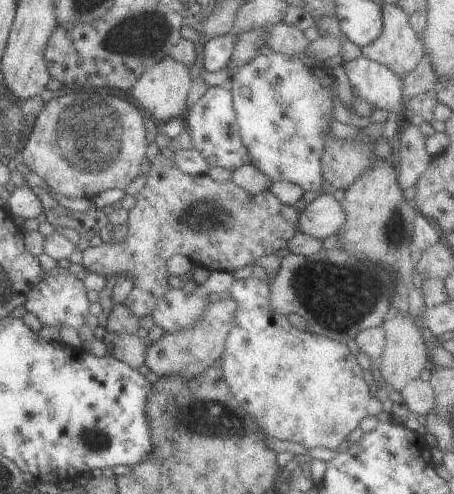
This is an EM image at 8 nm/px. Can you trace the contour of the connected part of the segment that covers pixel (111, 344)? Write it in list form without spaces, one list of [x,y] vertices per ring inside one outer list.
[[[106,331],[102,338],[113,358],[136,369],[144,364],[144,350],[147,342],[137,335],[117,335]]]

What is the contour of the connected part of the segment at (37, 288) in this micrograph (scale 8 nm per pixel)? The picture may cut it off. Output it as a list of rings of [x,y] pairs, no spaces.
[[[63,271],[59,272],[58,276],[51,276],[49,272],[43,274],[42,279],[30,288],[22,306],[26,312],[35,315],[42,325],[47,324],[47,326],[58,326],[59,328],[65,325],[79,329],[82,324],[86,324],[87,307],[90,304],[85,294],[87,290],[83,287],[83,283],[73,275]]]

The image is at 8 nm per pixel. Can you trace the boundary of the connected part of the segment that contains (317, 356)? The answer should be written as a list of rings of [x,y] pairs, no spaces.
[[[254,276],[235,279],[227,292],[236,307],[218,359],[220,371],[226,388],[241,406],[242,413],[253,418],[266,441],[277,438],[297,442],[305,449],[315,446],[335,449],[364,416],[381,412],[381,403],[375,396],[369,396],[362,368],[347,345],[310,331],[299,331],[291,326],[287,316],[273,313],[268,303],[268,284],[265,280]]]

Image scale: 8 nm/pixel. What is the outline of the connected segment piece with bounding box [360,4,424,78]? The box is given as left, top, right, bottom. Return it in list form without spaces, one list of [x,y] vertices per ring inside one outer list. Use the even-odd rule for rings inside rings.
[[[395,4],[381,6],[382,27],[378,37],[360,47],[361,55],[378,62],[399,78],[411,72],[421,60],[421,39],[411,30],[408,14]]]

